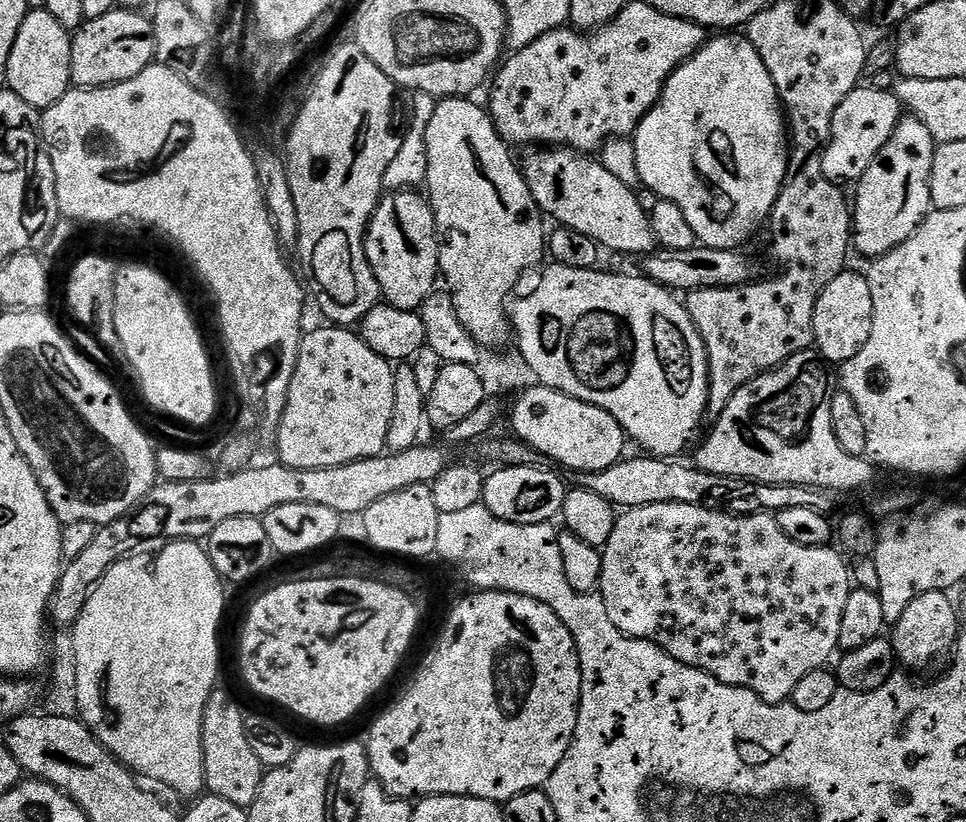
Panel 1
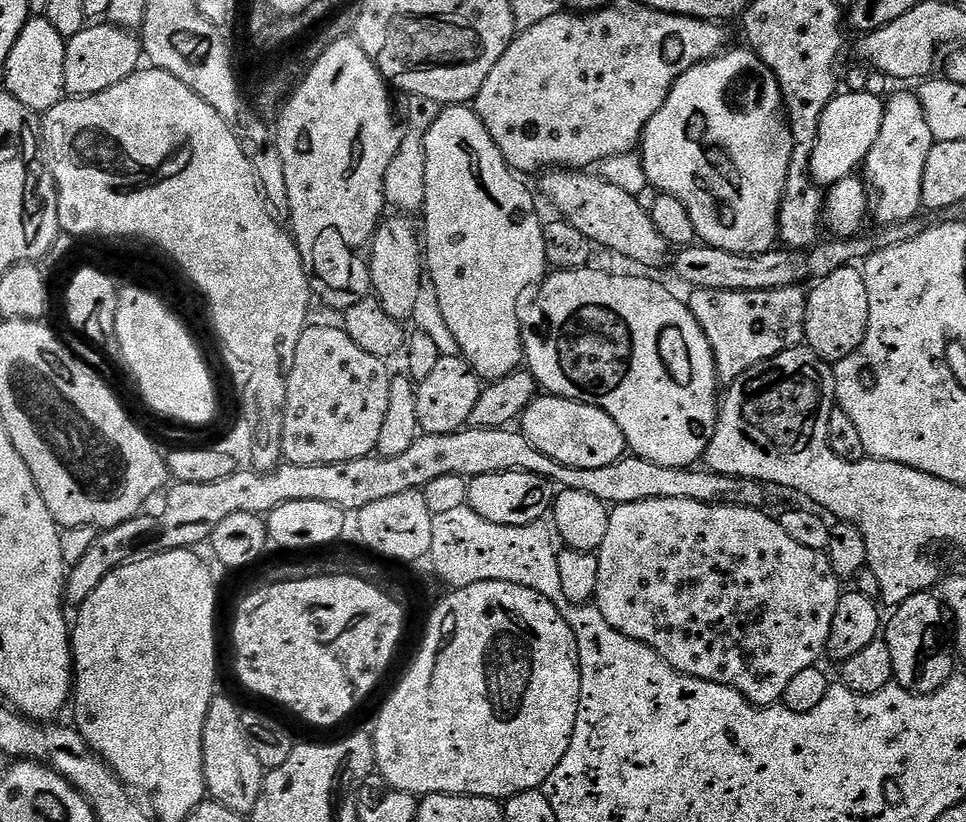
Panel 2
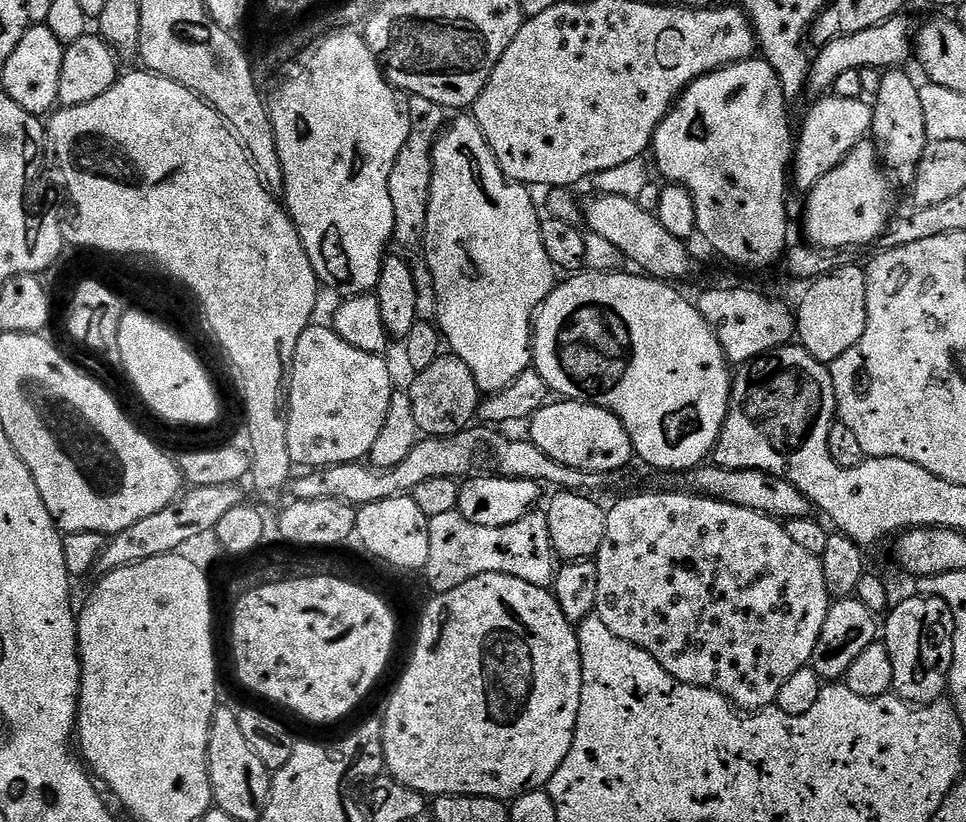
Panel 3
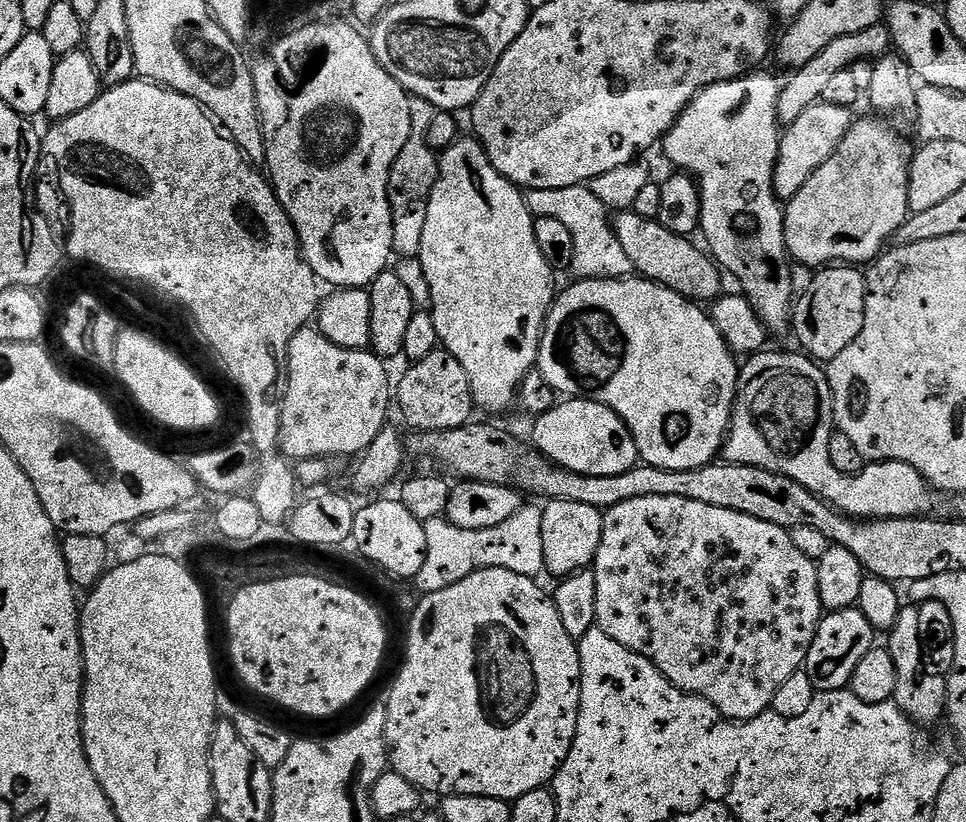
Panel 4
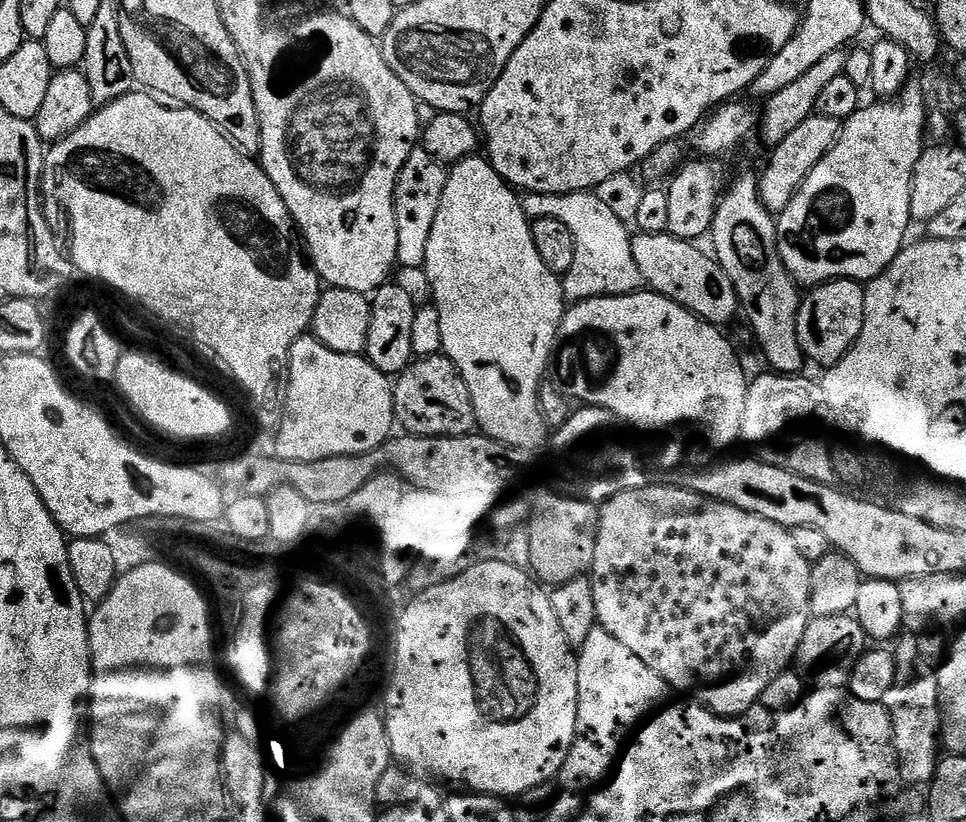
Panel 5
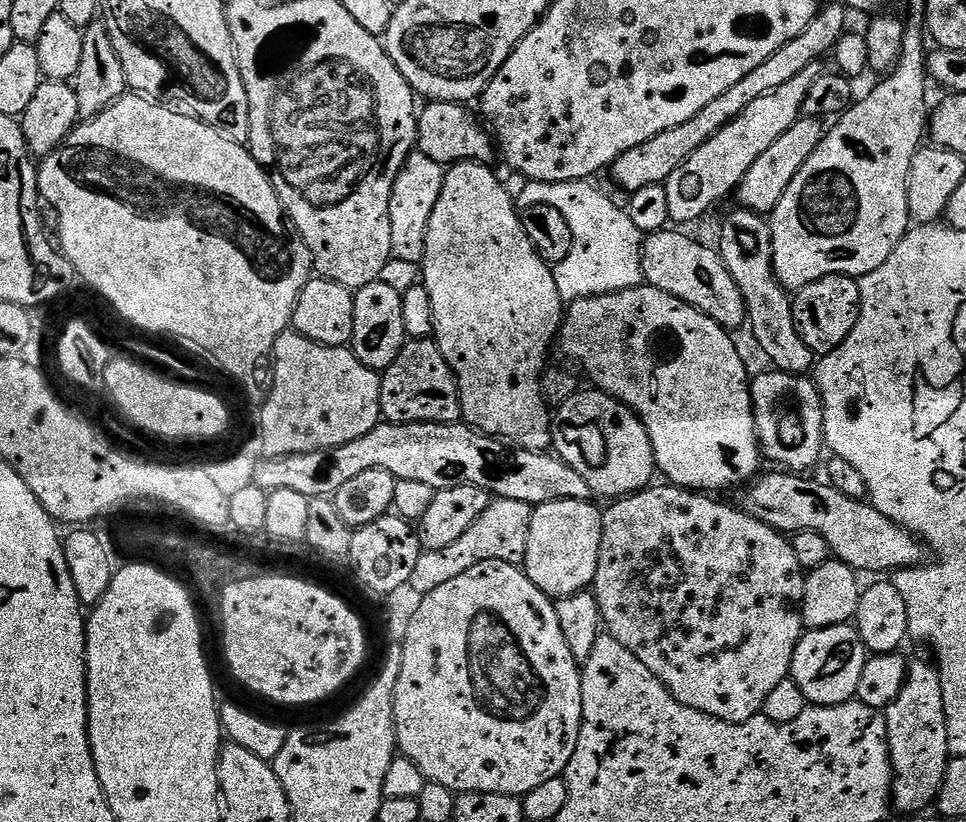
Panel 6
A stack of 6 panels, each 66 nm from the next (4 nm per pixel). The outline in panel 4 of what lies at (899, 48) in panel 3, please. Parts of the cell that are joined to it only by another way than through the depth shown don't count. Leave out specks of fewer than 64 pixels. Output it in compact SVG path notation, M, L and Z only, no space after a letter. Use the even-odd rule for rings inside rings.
M875 24L870 30L858 30L858 34L847 35L845 38L835 39L834 42L822 50L818 58L808 62L806 66L797 69L788 84L783 85L779 96L779 118L781 125L787 126L799 120L810 108L819 103L823 90L838 71L851 68L859 60L875 61L885 55L892 44L892 36L888 32L887 25Z

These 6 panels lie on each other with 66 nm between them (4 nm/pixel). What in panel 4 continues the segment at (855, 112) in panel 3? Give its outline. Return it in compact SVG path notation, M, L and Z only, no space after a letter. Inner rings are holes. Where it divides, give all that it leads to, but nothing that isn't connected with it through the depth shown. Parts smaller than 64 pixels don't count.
M819 102L810 106L799 120L787 125L780 140L779 160L776 163L776 197L780 201L792 200L802 190L811 175L842 145L853 123L853 109Z

